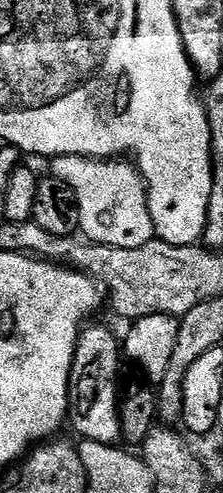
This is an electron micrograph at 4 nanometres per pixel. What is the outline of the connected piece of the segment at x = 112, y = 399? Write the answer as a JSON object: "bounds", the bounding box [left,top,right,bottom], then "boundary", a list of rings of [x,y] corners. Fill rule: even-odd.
{"bounds":[70,326,123,443],"boundary":[[[85,326],[80,332],[76,357],[72,362],[72,385],[70,388],[70,427],[80,434],[81,440],[99,443],[121,442],[123,431],[120,424],[120,359],[122,343],[108,327]]]}

